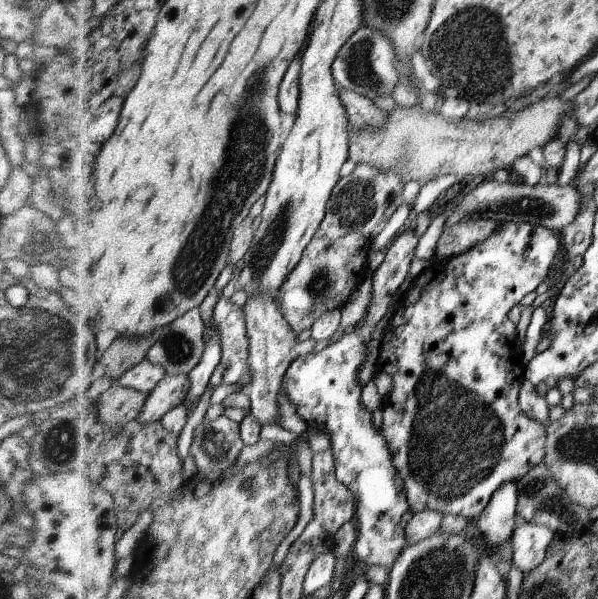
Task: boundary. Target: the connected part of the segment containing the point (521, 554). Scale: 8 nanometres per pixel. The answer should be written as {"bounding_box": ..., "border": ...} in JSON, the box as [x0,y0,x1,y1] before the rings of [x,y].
{"bounding_box":[511,521,554,575],"border":[[[518,521],[511,540],[512,564],[523,575],[533,572],[546,557],[546,552],[554,539],[554,532],[543,524]]]}

